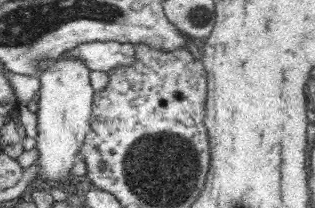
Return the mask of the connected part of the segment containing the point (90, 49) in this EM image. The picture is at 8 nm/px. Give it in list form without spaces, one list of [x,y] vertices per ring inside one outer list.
[[[118,41],[89,42],[77,45],[75,49],[63,54],[79,55],[86,61],[91,71],[108,72],[117,67],[135,65],[135,45]]]

